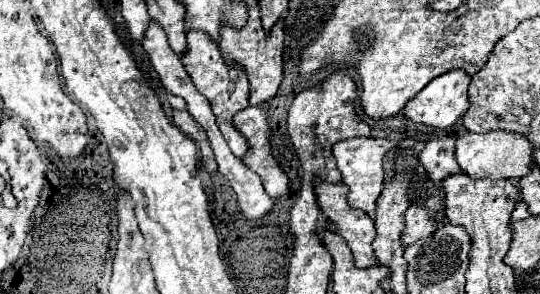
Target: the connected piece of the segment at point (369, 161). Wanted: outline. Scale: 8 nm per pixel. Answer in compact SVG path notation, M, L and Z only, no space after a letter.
M349 138L333 144L333 156L337 160L337 168L343 176L343 184L349 186L349 196L347 202L353 208L359 208L367 212L369 216L375 214L377 208L377 198L383 188L385 172L383 172L383 158L385 154L393 148L395 144L387 138Z

